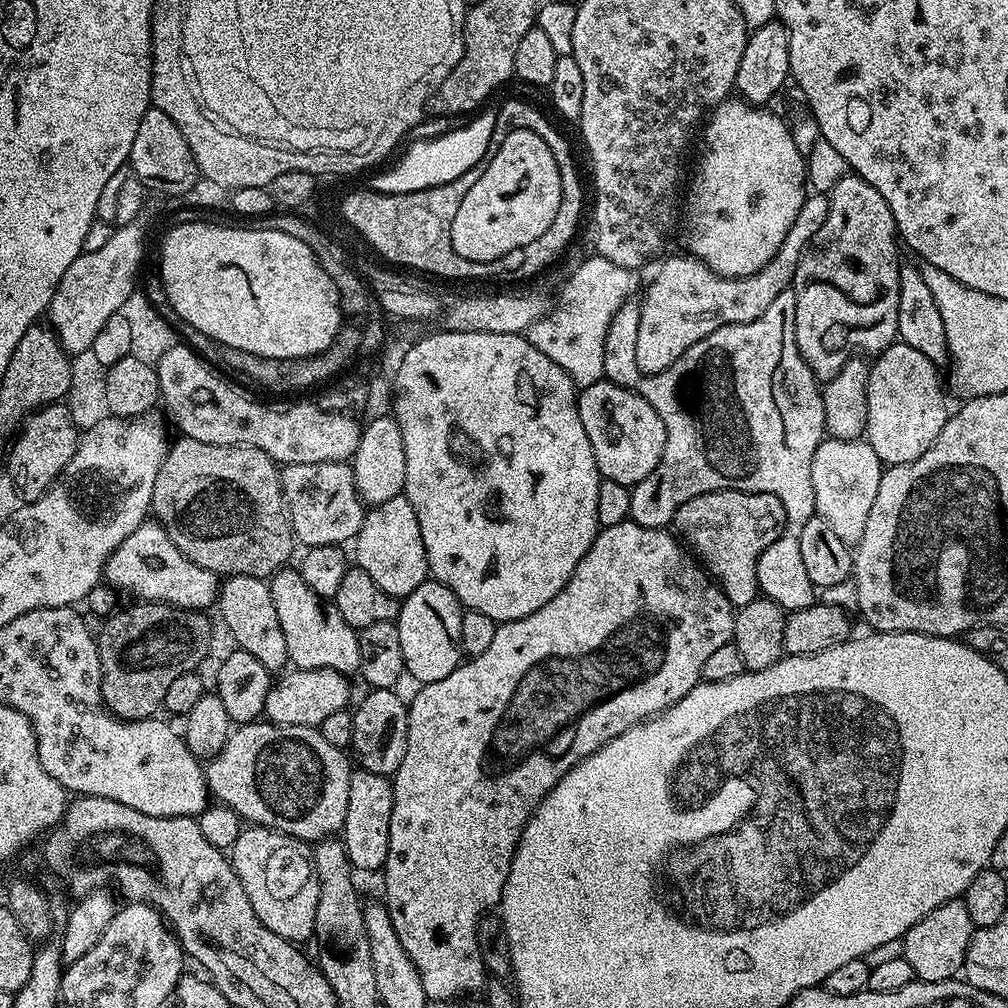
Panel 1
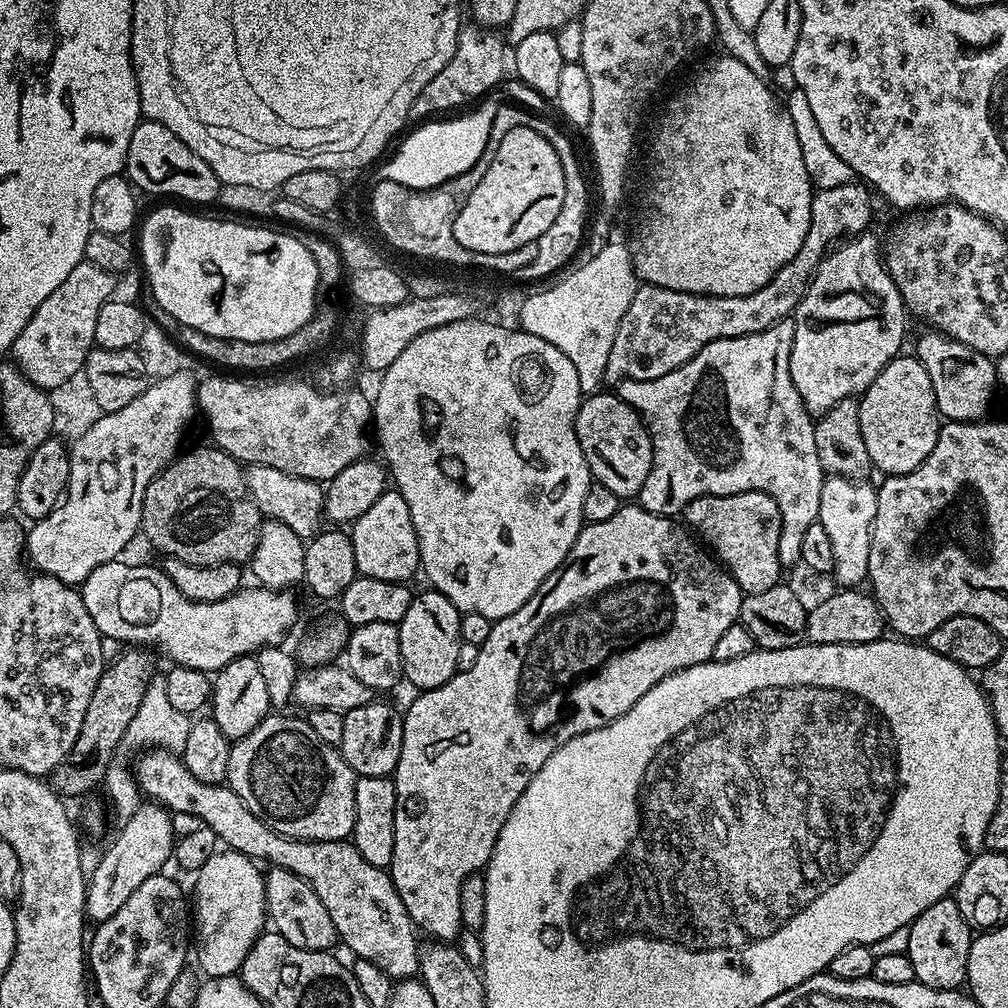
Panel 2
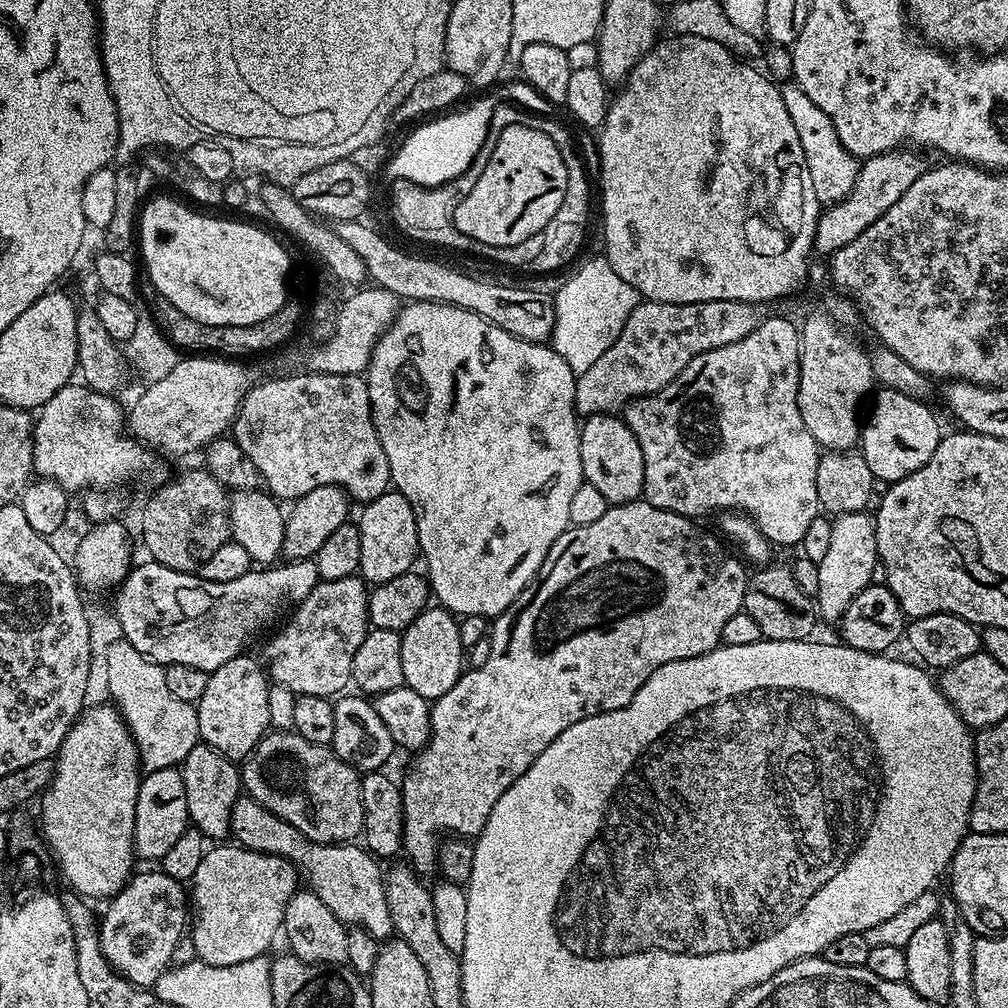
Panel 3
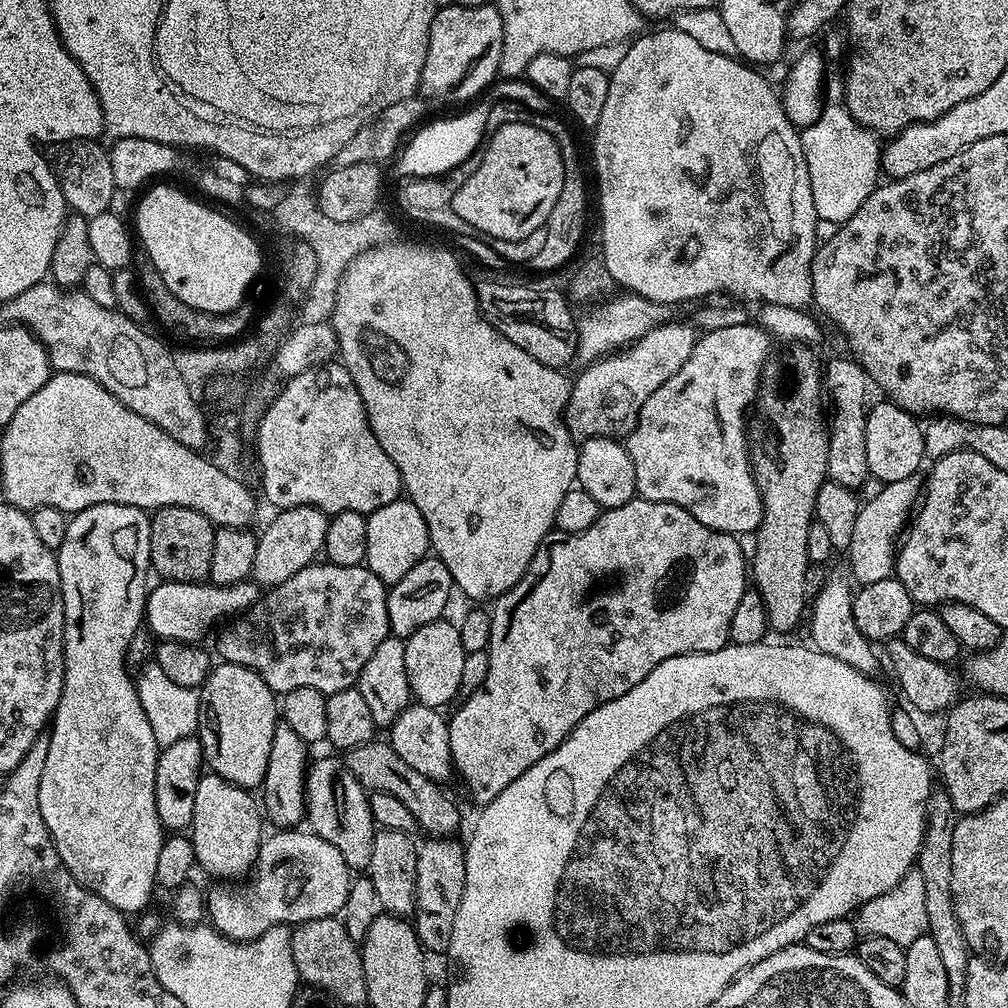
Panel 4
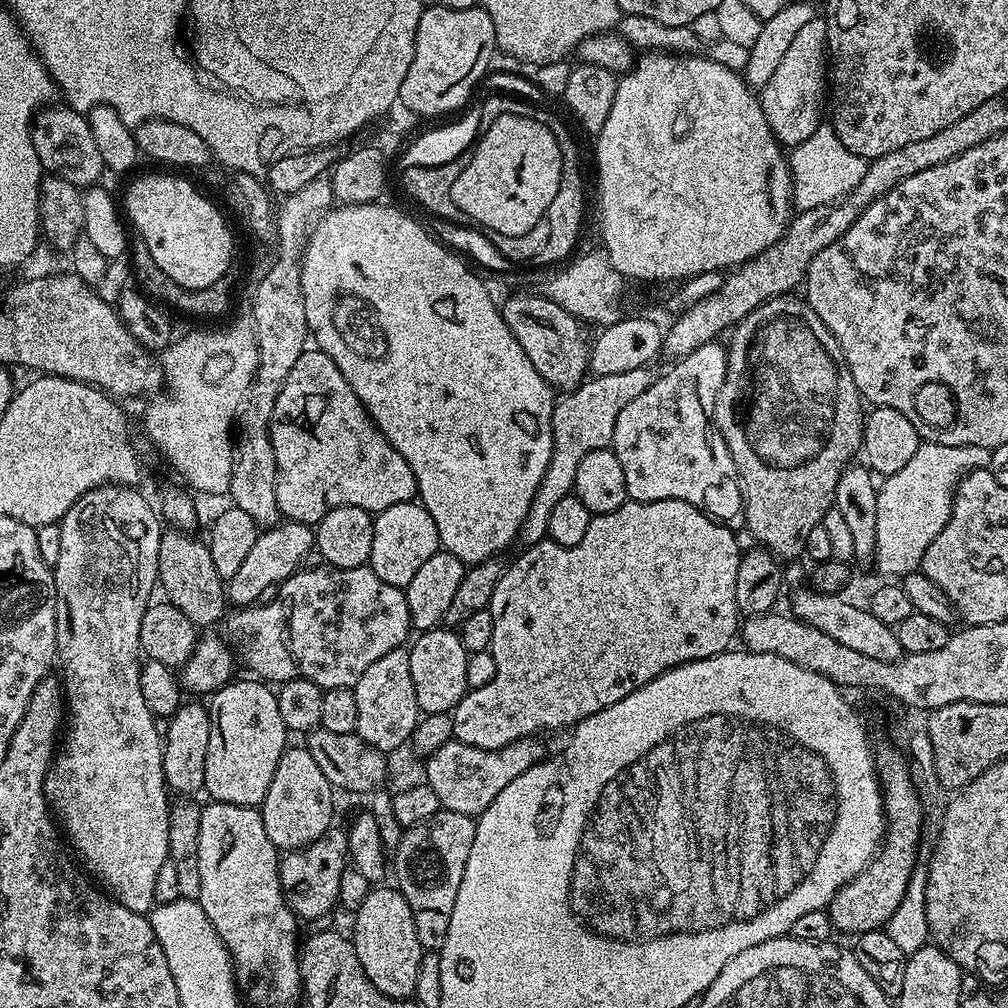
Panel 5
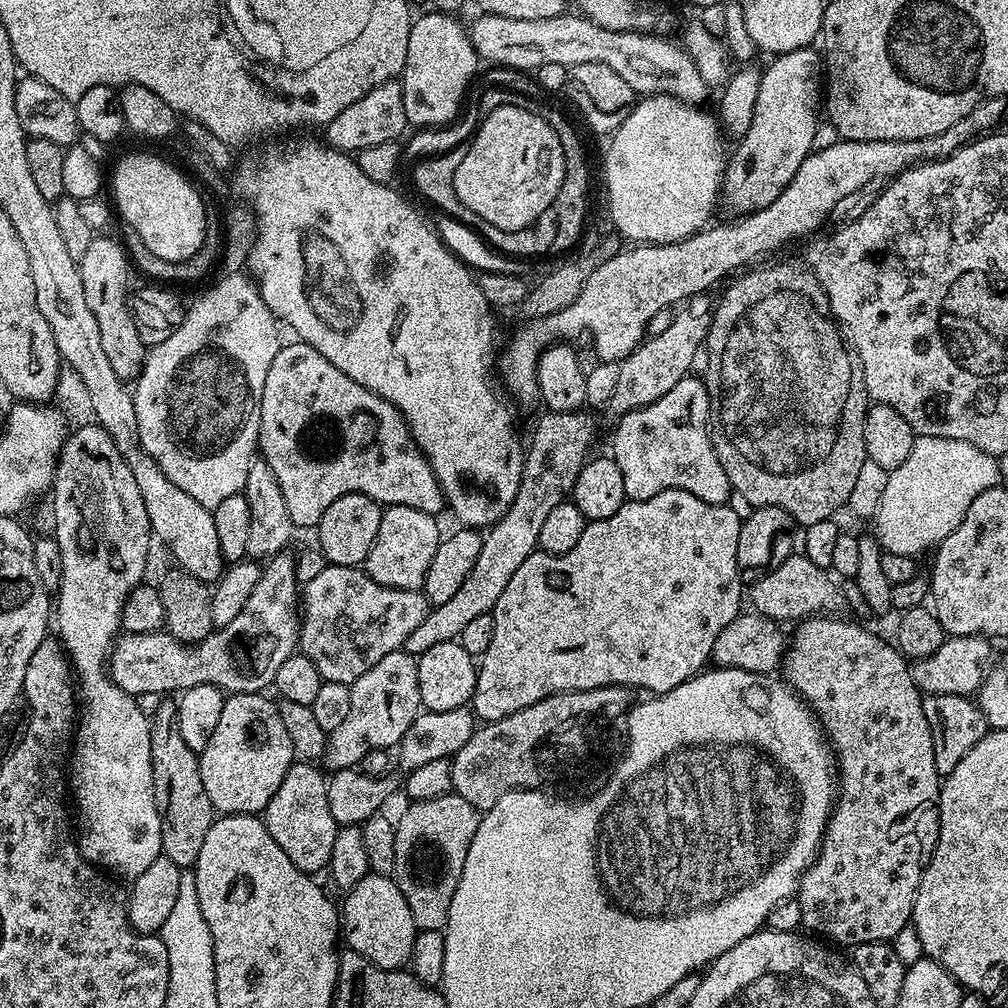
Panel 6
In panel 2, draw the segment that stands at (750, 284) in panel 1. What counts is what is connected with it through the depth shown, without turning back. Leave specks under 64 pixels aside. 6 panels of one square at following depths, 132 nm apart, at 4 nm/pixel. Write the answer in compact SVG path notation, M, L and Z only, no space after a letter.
M860 182L819 189L812 198L810 230L806 230L802 250L798 250L762 290L754 290L754 294L699 296L641 283L634 294L634 302L630 302L626 314L622 314L622 322L618 322L618 334L614 334L614 346L610 346L610 362L606 362L605 381L615 386L622 380L662 378L662 374L670 374L670 370L678 370L678 366L690 362L690 358L710 342L758 334L779 320L789 319L802 302L816 268L833 245L845 237L869 231L871 195L873 193Z

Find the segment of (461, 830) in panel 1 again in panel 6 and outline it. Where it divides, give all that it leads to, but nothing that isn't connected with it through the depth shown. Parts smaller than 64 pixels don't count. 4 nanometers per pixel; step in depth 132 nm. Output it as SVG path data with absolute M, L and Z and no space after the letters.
M671 488L654 494L654 498L628 500L617 512L610 514L610 518L585 523L582 538L578 538L574 550L566 554L552 556L539 550L531 552L526 562L522 562L522 566L514 570L510 582L506 582L506 588L502 590L502 596L491 610L494 638L490 638L490 646L478 660L476 685L470 701L471 711L481 721L491 722L506 718L542 698L559 692L581 692L618 686L629 690L645 688L648 691L645 693L659 694L674 690L682 686L682 682L686 682L691 676L705 671L706 665L711 661L718 634L722 634L722 630L726 630L726 626L730 626L730 622L734 622L734 618L742 611L740 605L742 581L738 570L738 534L741 523L742 517L734 514L734 510L730 510L727 504L702 502L702 498L694 498L694 494L686 490Z

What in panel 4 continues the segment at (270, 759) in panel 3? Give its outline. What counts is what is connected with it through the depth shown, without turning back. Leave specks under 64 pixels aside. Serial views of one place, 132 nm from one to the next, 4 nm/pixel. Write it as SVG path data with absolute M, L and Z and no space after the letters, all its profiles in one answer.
M328 756L321 760L313 759L306 773L304 795L307 827L318 838L330 842L345 858L346 866L353 873L367 873L377 827L370 814L369 793L360 785L358 778L354 778L339 759L331 760Z

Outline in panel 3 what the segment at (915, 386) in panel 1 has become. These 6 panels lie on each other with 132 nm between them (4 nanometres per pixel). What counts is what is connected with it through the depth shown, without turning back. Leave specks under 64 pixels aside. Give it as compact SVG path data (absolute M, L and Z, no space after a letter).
M880 388L871 400L872 409L869 412L867 409L862 420L858 448L866 458L866 466L870 466L872 475L877 481L891 482L906 478L914 474L914 470L926 466L926 462L930 462L930 454L934 454L942 435L942 429L927 408L929 405L923 400L915 400L907 394L900 393L896 388Z

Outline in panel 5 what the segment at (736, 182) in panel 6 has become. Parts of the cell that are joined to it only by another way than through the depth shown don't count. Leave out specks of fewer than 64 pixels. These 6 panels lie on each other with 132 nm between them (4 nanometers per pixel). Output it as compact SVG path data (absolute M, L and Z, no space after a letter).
M817 16L806 22L798 30L797 36L790 42L789 49L786 50L785 57L782 58L781 65L774 70L774 75L760 92L760 105L763 106L763 113L766 114L767 124L771 132L783 147L793 148L808 140L815 130L822 123L822 96L826 94L826 79L828 76L828 24L827 19Z

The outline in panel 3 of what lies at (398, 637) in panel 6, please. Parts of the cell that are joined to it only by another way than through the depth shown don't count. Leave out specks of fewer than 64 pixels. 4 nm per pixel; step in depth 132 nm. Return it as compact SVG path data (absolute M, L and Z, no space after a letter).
M359 575L320 580L292 609L292 617L268 640L262 664L271 683L286 686L297 696L336 698L352 684L354 654L370 631L370 588Z

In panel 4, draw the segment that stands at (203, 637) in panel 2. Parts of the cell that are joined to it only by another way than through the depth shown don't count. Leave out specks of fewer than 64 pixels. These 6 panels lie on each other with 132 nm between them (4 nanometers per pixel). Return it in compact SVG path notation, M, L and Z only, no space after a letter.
M243 580L230 587L208 582L178 583L161 581L145 597L145 625L157 635L157 639L199 643L200 638L220 619L239 615L253 607L260 598L260 588L255 581Z

